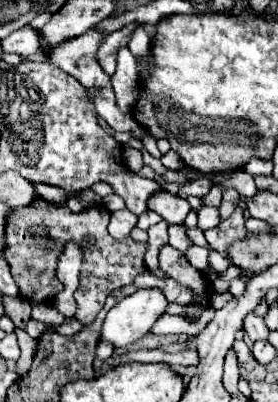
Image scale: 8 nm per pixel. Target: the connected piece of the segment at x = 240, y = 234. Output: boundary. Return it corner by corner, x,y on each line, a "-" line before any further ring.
235,211
229,219
225,219
223,223
219,223
217,227
205,231
205,237
209,241
209,245
219,251
225,259
229,259
229,253
227,253
227,247
233,243
233,241
239,241
239,239
245,239
249,235
249,231
245,229
243,225
243,213
241,211

